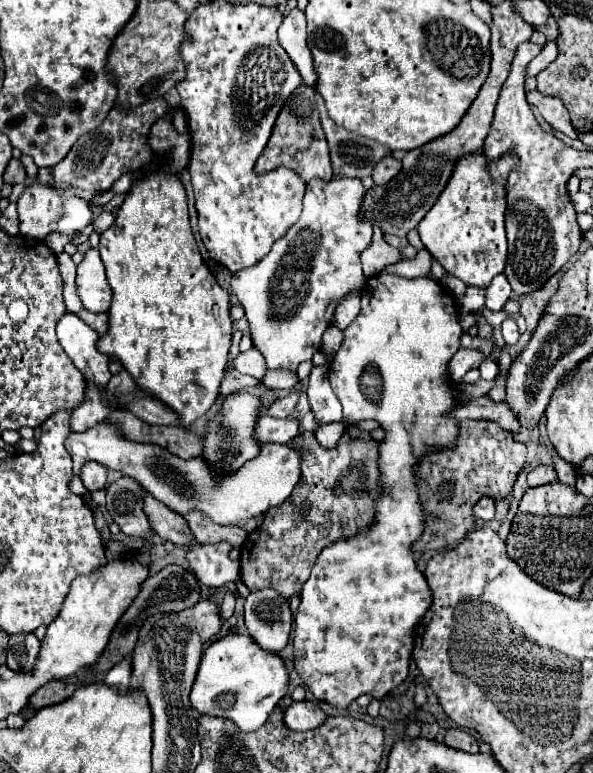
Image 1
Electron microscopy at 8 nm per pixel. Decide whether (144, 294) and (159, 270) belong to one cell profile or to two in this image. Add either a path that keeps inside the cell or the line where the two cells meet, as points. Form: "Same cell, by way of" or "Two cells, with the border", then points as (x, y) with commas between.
Same cell, by way of (155, 284)

